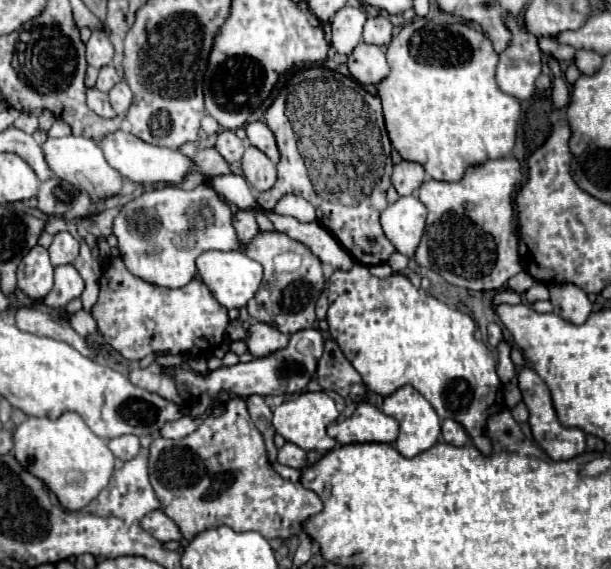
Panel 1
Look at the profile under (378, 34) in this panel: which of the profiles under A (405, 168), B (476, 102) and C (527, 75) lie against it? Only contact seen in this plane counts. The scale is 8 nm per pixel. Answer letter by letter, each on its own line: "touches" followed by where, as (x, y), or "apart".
A: apart
B: touches (390, 39)
C: apart

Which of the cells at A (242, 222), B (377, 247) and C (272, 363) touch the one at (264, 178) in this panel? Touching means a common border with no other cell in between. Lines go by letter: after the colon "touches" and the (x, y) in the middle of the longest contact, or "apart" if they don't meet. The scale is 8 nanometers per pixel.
A: apart
B: touches (273, 184)
C: apart

